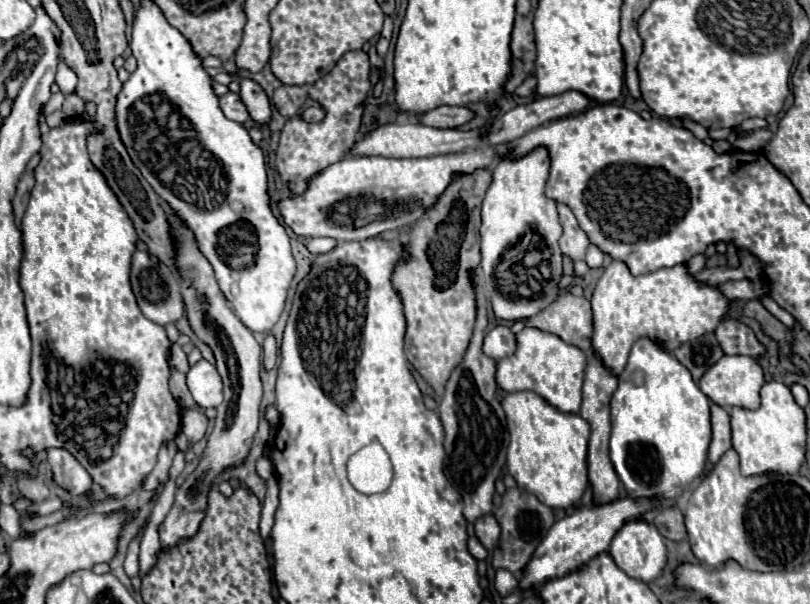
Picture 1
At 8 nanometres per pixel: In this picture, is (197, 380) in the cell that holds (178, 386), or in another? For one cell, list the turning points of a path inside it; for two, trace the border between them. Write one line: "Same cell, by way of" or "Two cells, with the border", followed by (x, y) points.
Two cells, with the border (186, 374), (186, 384), (188, 384), (188, 390), (190, 390), (192, 398), (194, 398), (194, 400), (205, 411)

